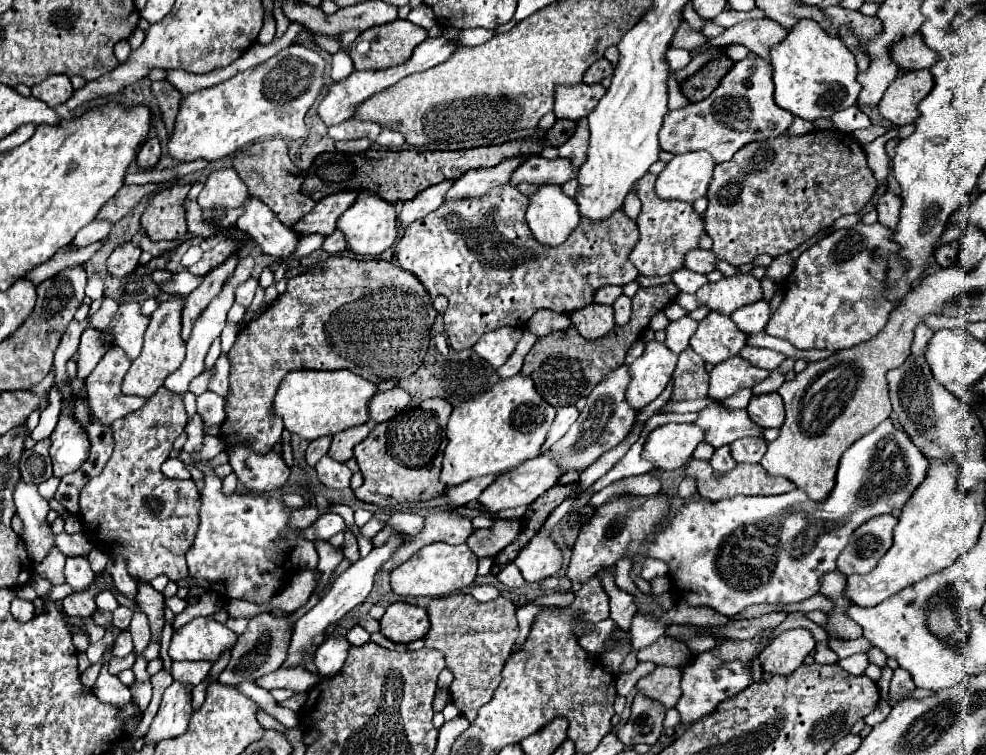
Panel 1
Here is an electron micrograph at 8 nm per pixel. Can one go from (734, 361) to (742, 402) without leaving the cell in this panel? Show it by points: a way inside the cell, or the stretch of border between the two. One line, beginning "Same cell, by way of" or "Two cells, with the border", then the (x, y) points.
Two cells, with the border (720, 401), (724, 401), (725, 399), (732, 396), (741, 389), (752, 387)

